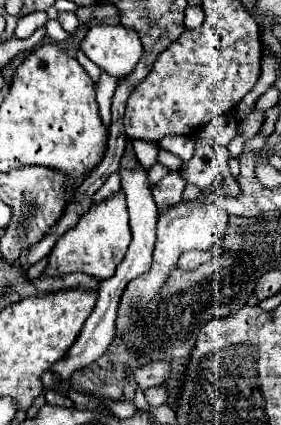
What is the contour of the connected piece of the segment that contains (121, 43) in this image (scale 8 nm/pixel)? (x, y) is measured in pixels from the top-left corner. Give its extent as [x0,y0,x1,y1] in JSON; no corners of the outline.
[80,26,142,80]

